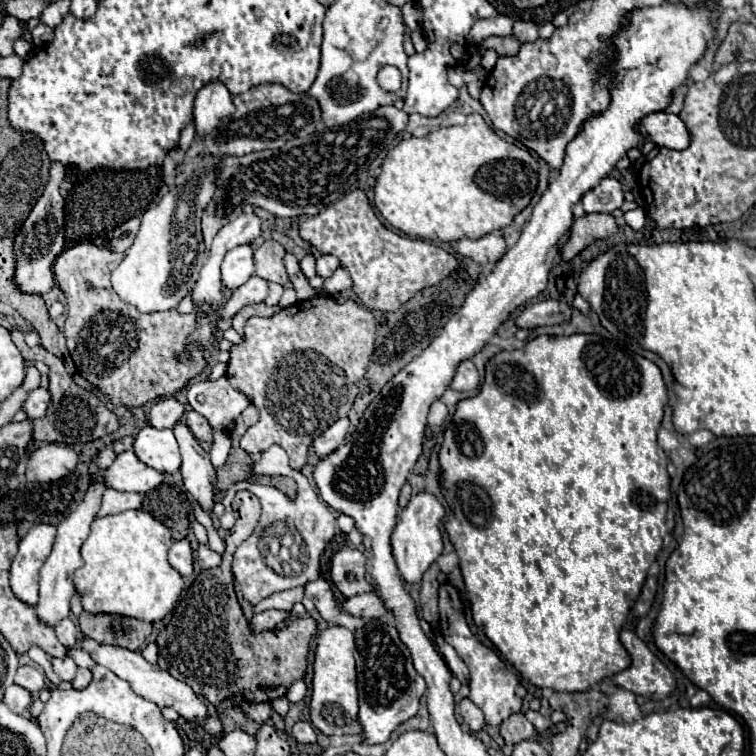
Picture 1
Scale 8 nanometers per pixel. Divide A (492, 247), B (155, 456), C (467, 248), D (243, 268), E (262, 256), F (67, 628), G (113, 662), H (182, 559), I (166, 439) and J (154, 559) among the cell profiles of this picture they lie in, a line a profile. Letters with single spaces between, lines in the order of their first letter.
A C
B I
D
E
F
G
H
J

